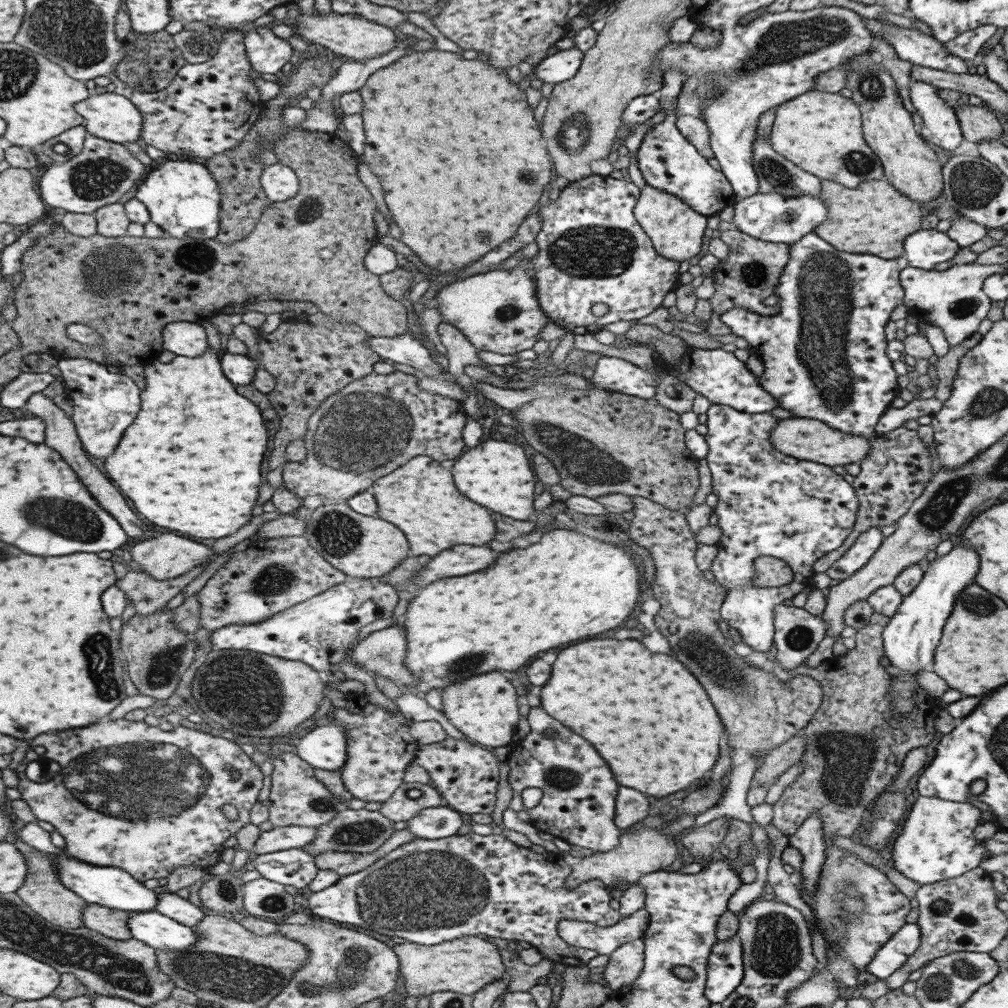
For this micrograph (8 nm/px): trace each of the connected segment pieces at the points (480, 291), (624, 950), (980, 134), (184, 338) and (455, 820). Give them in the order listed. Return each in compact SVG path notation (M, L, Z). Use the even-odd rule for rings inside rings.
M517 265L510 270L491 270L463 280L449 282L434 294L429 304L437 308L444 323L453 325L477 352L512 355L529 350L540 338L540 330L549 323L539 308L533 275Z
M633 939L618 946L608 956L608 962L598 978L613 992L631 984L643 970L644 942Z
M969 103L955 105L954 113L962 138L969 142L997 141L1003 132L993 111L983 103L978 106Z
M175 321L164 324L161 338L163 351L176 356L201 356L208 347L203 327L199 323Z
M447 806L423 808L407 822L405 830L415 839L437 840L454 836L461 826L461 817L456 810Z

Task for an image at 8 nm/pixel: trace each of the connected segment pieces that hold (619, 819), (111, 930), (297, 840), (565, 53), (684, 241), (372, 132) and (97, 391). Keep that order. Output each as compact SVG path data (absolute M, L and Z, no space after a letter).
M619 786L614 802L615 827L623 832L629 830L629 827L635 826L645 818L647 808L649 802L641 792Z
M89 903L84 908L84 926L96 930L107 938L127 940L132 938L128 929L130 913Z
M283 826L274 827L268 832L261 832L251 848L252 855L289 849L301 849L315 837L315 827Z
M576 47L566 50L558 50L556 53L542 58L534 68L533 77L539 78L549 84L557 84L568 81L579 68L582 52Z
M648 184L640 189L633 207L633 216L643 233L647 234L653 251L669 261L689 261L701 250L701 239L706 227L706 217L689 209L682 200Z
M427 50L427 52L411 52L403 55L399 60L389 64L387 68L381 68L370 74L363 86L357 90L362 100L359 113L364 132L361 157L381 185L384 202L387 210L391 212L389 216L390 218L393 216L391 219L395 220L396 226L399 226L400 241L405 246L409 246L413 254L431 268L433 274L443 274L449 270L452 272L457 268L463 268L473 263L473 260L477 261L477 258L481 258L493 246L511 238L513 232L517 230L517 224L523 222L523 218L529 214L529 210L539 200L541 192L546 188L545 185L552 184L552 162L546 149L539 144L541 128L533 119L533 111L525 101L525 93L505 74L505 70L489 66L489 63L479 62L479 60L463 60L461 54Z
M88 358L59 360L65 393L74 403L71 414L86 451L93 457L105 458L117 446L119 436L139 412L140 398L137 386L122 373L113 373L99 362Z

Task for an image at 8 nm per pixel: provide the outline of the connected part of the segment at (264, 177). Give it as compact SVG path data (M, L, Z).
M279 162L264 166L258 179L264 195L274 203L291 198L299 188L293 170Z

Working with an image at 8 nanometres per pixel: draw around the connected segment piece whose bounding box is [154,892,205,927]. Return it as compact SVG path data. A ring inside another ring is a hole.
M175 893L159 894L154 909L159 914L188 927L195 926L205 915L197 905L191 904L187 899L181 898Z

